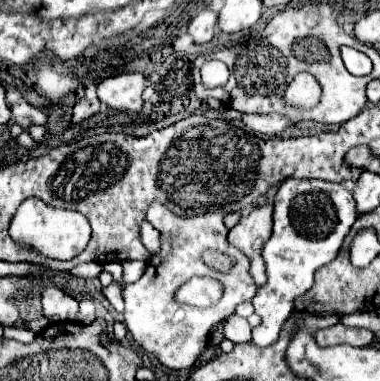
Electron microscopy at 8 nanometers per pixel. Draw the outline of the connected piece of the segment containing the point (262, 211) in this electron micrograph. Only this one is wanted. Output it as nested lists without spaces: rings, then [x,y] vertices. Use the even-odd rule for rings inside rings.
[[[272,205],[254,207],[248,217],[242,217],[228,233],[228,243],[240,249],[250,259],[250,275],[260,287],[266,283],[266,267],[262,261],[262,247],[272,233]]]

